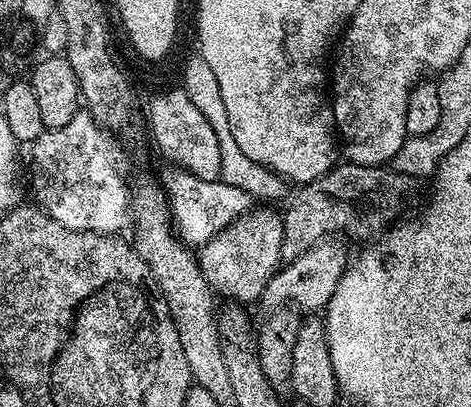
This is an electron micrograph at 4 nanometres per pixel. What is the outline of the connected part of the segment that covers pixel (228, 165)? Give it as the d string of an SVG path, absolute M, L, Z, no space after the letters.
M192 55L187 61L187 66L183 69L183 82L181 88L184 93L193 99L193 104L209 119L213 131L217 131L217 143L221 143L221 171L220 178L226 185L241 187L246 193L250 193L252 198L268 197L271 201L279 201L286 195L289 189L288 182L282 177L278 177L271 169L266 169L261 163L249 159L241 147L233 140L233 131L229 131L229 119L225 116L225 102L221 99L221 90L217 88L217 79L213 75L213 70L209 68L209 63L198 55Z

